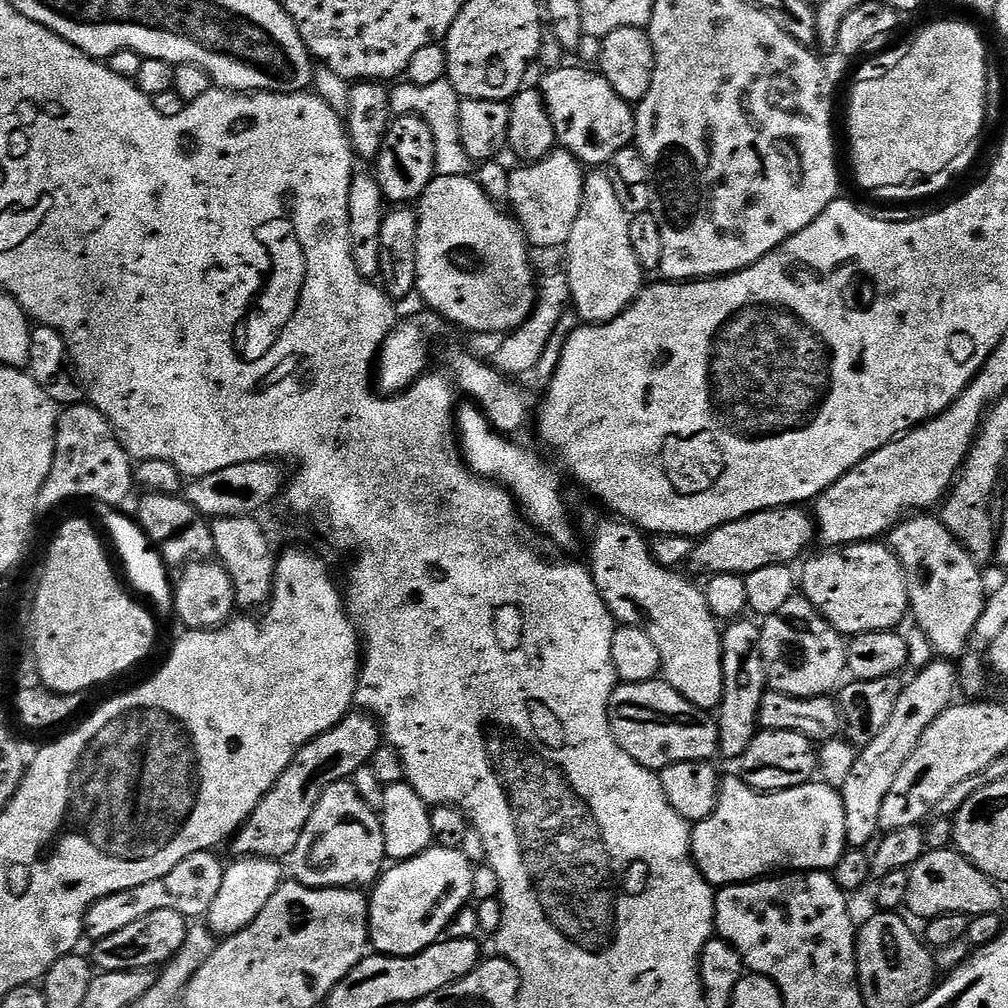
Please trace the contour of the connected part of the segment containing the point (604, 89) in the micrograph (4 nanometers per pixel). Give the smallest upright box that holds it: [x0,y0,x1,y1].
[538,66,636,166]

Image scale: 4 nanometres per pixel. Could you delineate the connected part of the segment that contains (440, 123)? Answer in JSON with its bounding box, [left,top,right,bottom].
[391,78,474,176]

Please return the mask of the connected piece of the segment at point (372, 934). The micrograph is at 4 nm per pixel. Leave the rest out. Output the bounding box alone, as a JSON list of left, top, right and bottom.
[368,846,474,956]

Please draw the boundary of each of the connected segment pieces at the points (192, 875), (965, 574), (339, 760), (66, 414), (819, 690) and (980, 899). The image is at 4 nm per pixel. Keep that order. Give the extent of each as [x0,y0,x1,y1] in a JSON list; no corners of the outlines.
[[84,851,225,942],[886,514,986,658],[231,710,381,862],[37,402,134,514],[760,594,848,700],[906,850,1002,918]]

